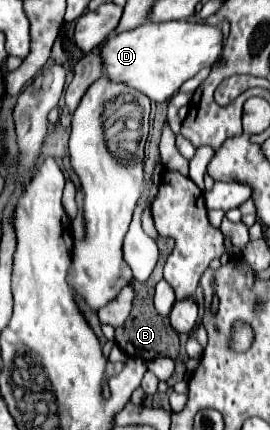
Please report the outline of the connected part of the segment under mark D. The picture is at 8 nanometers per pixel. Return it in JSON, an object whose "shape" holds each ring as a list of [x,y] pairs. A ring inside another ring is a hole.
{"shape":[[[163,21],[145,23],[133,31],[111,35],[103,43],[105,75],[111,81],[123,81],[129,87],[145,93],[155,103],[167,103],[179,87],[195,77],[203,67],[211,67],[223,51],[221,27],[191,21]]]}

